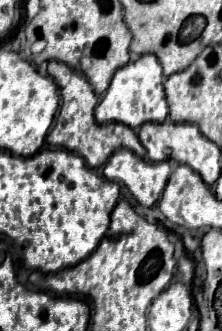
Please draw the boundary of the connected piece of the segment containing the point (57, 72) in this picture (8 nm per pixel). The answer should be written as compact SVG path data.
M48 62L48 76L52 80L56 80L56 84L60 86L60 94L62 94L62 104L60 104L60 112L56 116L56 122L48 134L48 144L56 146L56 148L64 148L70 150L78 156L82 156L86 160L86 164L90 168L100 168L108 162L108 158L112 156L114 150L126 148L130 152L134 152L136 156L144 156L144 148L138 140L136 130L128 128L126 124L96 124L96 118L92 116L96 104L98 104L98 96L94 94L90 82L74 72L70 66L60 64L60 62Z

